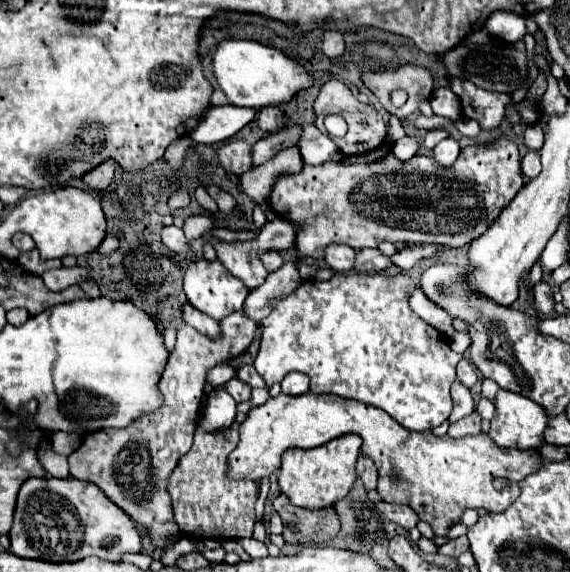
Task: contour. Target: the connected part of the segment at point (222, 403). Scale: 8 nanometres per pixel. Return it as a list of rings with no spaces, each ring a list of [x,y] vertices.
[[[215,388],[215,392],[207,394],[203,404],[203,414],[199,420],[199,426],[205,430],[223,430],[231,428],[237,414],[237,402],[223,390]]]

